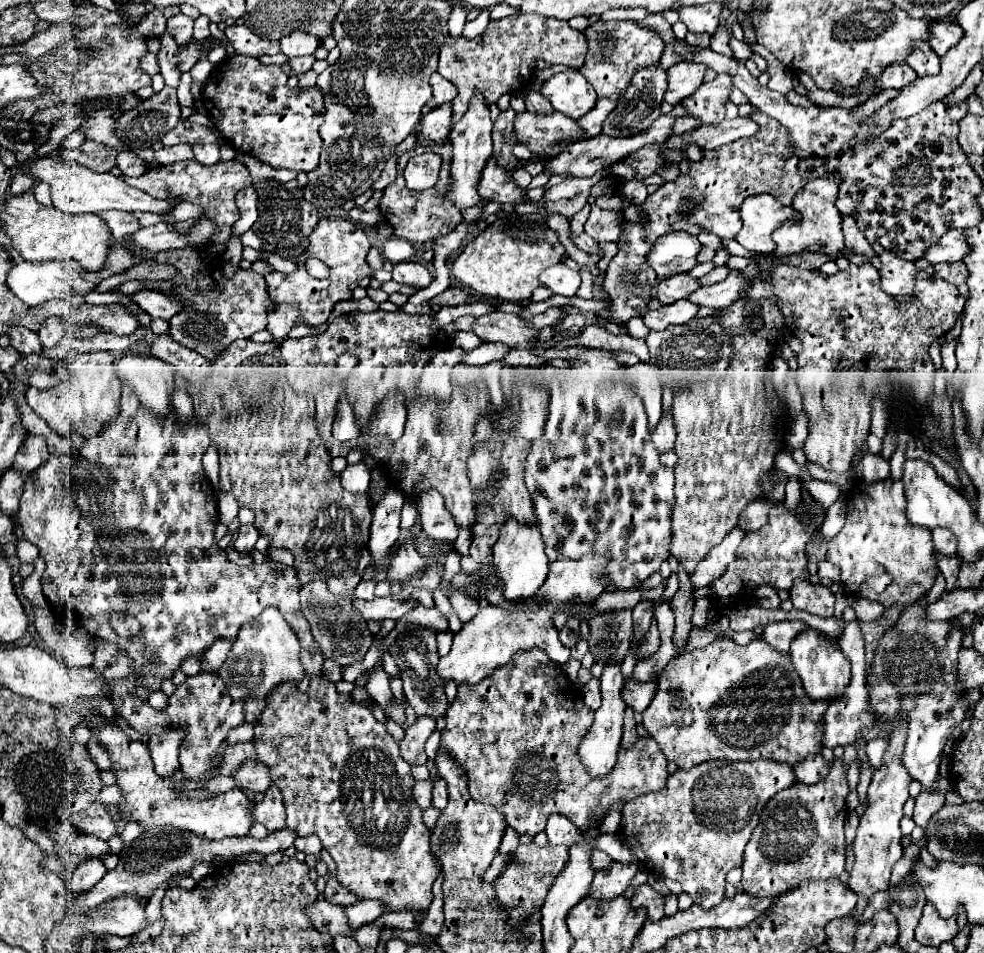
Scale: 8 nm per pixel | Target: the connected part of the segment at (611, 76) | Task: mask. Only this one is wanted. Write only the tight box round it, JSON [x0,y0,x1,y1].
[578,19,666,137]

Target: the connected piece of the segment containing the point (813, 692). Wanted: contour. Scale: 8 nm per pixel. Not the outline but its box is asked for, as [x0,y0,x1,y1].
[790,629,850,701]

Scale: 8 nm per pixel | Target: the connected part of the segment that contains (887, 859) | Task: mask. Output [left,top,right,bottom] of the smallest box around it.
[848,725,910,899]

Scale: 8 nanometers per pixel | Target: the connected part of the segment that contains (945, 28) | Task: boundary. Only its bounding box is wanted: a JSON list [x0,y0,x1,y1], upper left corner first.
[930,23,962,57]

